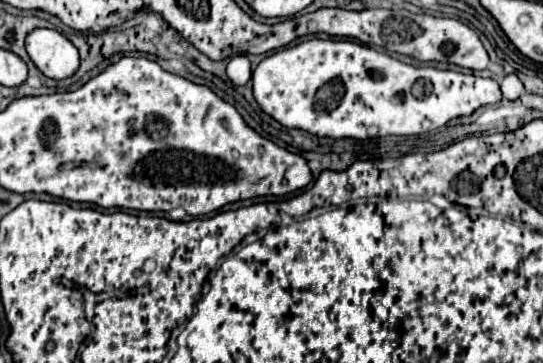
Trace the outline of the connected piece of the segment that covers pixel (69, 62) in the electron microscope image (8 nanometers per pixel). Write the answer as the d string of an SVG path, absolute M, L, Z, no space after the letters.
M34 29L26 37L26 51L34 65L52 79L66 79L76 73L78 49L54 29Z

